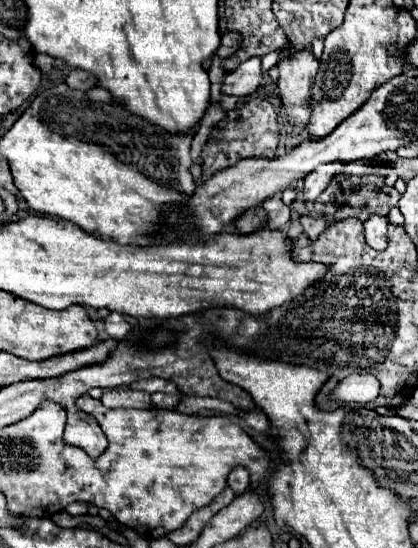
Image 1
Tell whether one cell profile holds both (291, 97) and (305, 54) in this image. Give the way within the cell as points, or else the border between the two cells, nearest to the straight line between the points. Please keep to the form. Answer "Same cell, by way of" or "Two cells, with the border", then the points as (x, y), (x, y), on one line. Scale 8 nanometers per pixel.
Same cell, by way of (296, 76)

